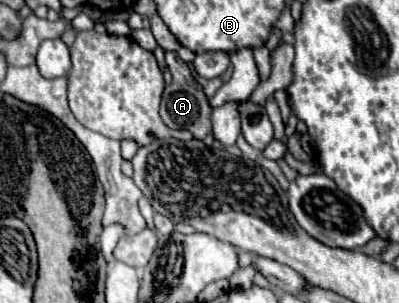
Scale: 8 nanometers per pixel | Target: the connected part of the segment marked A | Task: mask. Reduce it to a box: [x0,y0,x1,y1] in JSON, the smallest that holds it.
[160,51,212,139]

